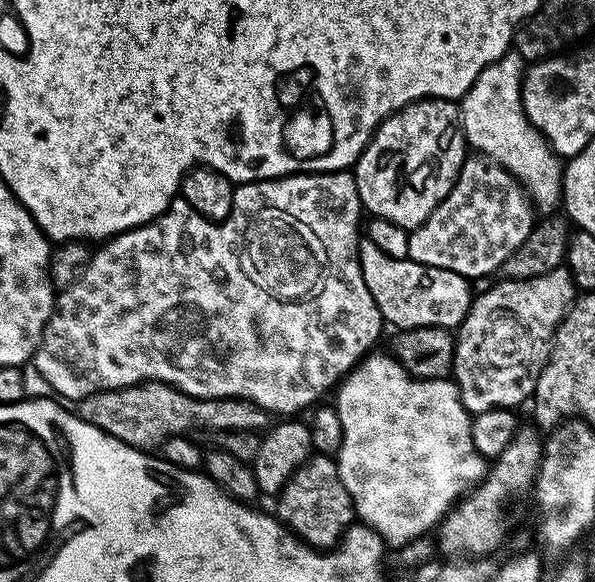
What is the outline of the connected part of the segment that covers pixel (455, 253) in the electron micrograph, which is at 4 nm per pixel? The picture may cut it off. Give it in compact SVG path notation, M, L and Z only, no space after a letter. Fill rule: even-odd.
M479 153L473 154L465 158L450 193L437 205L434 213L430 213L425 223L409 234L407 258L424 266L452 270L469 281L475 281L499 267L501 270L507 264L518 245L522 245L522 241L526 241L526 237L532 232L532 215L534 216L534 207L524 186L493 159L485 159Z

